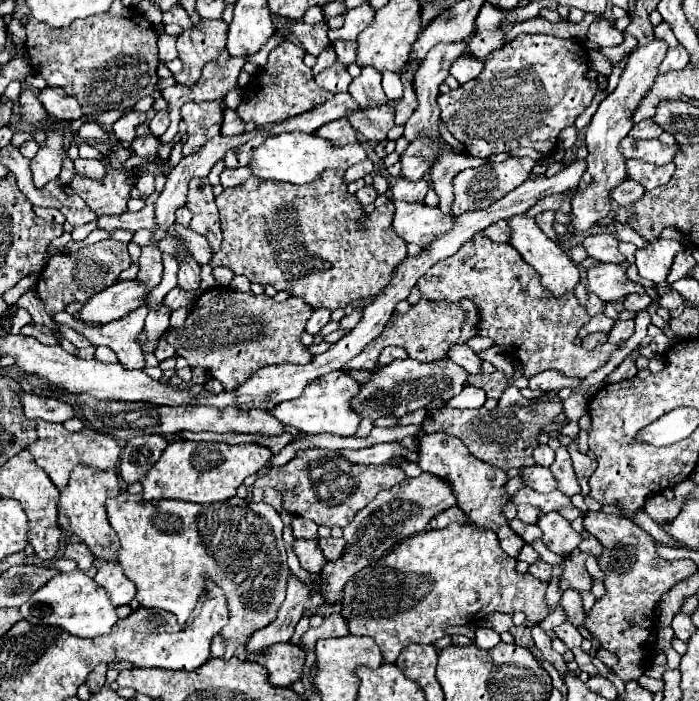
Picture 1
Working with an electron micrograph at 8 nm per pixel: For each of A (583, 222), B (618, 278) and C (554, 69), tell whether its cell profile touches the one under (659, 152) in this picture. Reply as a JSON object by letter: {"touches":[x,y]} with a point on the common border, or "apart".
{"A":{"touches":[621,150]},"B":"apart","C":"apart"}

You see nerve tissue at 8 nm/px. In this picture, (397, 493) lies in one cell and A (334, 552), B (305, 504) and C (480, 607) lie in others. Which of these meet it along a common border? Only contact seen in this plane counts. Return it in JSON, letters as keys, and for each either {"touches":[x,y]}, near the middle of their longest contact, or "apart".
{"A":{"touches":[343,551]},"B":{"touches":[373,499]},"C":{"touches":[379,558]}}

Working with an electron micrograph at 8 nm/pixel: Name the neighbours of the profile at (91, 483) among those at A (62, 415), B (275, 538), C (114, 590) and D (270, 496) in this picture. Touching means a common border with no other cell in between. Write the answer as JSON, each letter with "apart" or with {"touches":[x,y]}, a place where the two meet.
{"A":"apart","B":{"touches":[110,523]},"C":{"touches":[106,559]},"D":"apart"}

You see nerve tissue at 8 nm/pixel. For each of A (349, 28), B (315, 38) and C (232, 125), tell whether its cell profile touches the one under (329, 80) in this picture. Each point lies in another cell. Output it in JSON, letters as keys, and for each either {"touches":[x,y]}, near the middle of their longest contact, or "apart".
{"A":"apart","B":"apart","C":"apart"}

